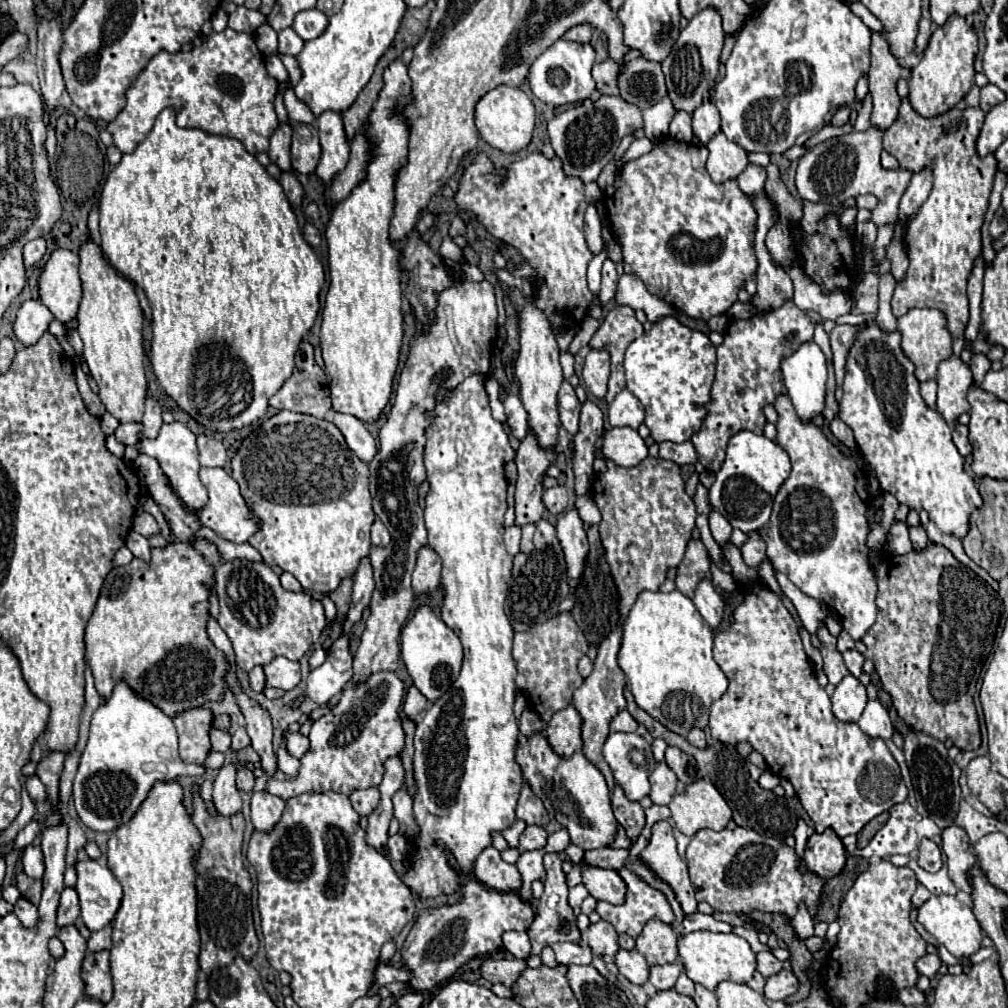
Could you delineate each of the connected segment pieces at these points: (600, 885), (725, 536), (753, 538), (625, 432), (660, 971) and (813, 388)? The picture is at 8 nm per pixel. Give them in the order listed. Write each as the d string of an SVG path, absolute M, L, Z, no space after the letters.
M585 864L583 884L587 886L589 894L597 900L611 902L611 904L625 902L625 882L615 870L603 870Z
M713 510L713 512L709 514L709 526L711 526L711 534L713 534L715 542L723 548L723 546L729 542L729 536L731 536L731 532L733 532L731 524L729 524L719 512Z
M761 532L747 534L747 542L743 544L741 554L743 554L745 564L751 566L751 568L757 568L757 566L767 558L767 556L765 556L765 540L763 540Z
M629 426L611 428L603 436L603 454L617 466L633 468L647 458L647 444L639 432Z
M673 962L669 966L653 966L651 974L649 974L649 980L653 982L653 986L657 990L667 990L667 988L675 986L677 976L681 974L681 970L683 970L681 962Z
M803 342L793 354L789 354L781 360L783 382L787 388L787 394L803 422L809 422L815 414L821 414L821 410L825 406L825 382L827 382L825 362L827 362L827 358L815 342Z

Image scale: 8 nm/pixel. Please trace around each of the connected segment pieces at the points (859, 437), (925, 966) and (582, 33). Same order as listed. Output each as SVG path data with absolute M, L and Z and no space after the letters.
M869 322L855 334L855 344L849 348L845 364L843 398L839 404L839 418L853 430L855 442L865 458L877 472L881 488L893 494L901 504L921 512L925 510L929 518L943 530L957 538L963 538L969 530L969 516L981 506L981 496L975 488L973 476L965 474L965 458L957 452L951 440L951 428L941 418L941 414L925 404L919 394L919 380L915 376L915 366L905 358L901 350L901 334L885 332L877 322Z
M927 954L927 956L919 958L915 966L917 966L917 972L919 972L921 976L935 978L935 974L937 974L937 970L939 970L939 964L941 964L941 960L939 960L937 954Z
M581 24L581 26L569 28L569 30L563 34L563 38L565 38L565 40L575 40L575 42L589 42L589 40L591 40L591 32L593 32L593 28L591 28L589 24Z

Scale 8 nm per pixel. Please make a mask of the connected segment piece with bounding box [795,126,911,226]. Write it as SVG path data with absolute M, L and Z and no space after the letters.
M871 126L865 132L851 132L851 134L829 138L829 140L817 144L799 160L797 178L795 178L799 196L809 202L837 204L837 202L843 202L845 196L857 198L861 194L875 194L879 204L873 210L873 222L877 226L895 224L897 222L897 206L899 206L899 200L911 180L911 172L885 170L879 164L881 142L883 142L883 130L877 126Z

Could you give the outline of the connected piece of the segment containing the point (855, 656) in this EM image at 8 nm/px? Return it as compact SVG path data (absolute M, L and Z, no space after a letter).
M853 648L853 650L843 652L843 660L845 660L845 664L847 664L849 672L851 672L853 676L857 676L857 678L859 678L859 674L861 674L861 670L863 670L863 662L865 662L863 654L859 654L859 652Z

